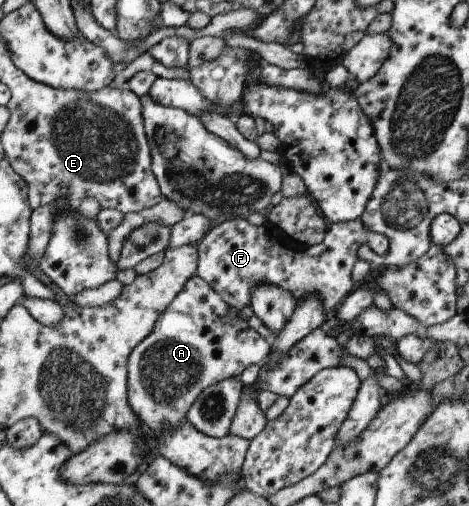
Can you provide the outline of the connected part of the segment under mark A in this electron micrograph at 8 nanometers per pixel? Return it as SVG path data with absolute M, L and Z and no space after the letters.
M198 275L191 276L174 296L172 302L158 316L152 332L145 336L127 358L127 403L153 441L166 430L186 423L186 410L194 404L198 394L222 380L238 377L250 365L265 361L269 344L240 318Z

